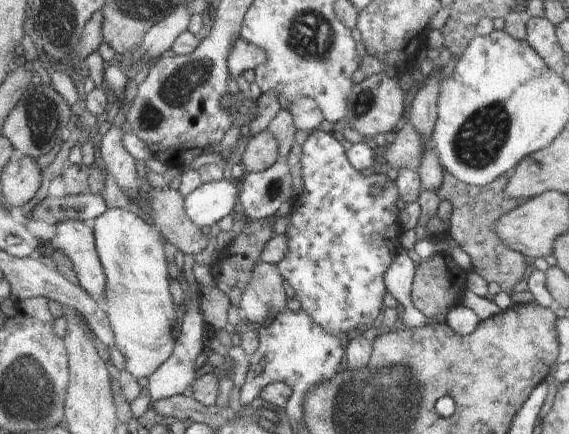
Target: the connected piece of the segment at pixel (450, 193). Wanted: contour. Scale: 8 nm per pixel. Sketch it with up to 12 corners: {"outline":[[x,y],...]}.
{"outline":[[442,167],[448,229],[473,269],[505,293],[525,273],[521,252],[496,234],[523,200],[508,175],[471,186]]}

